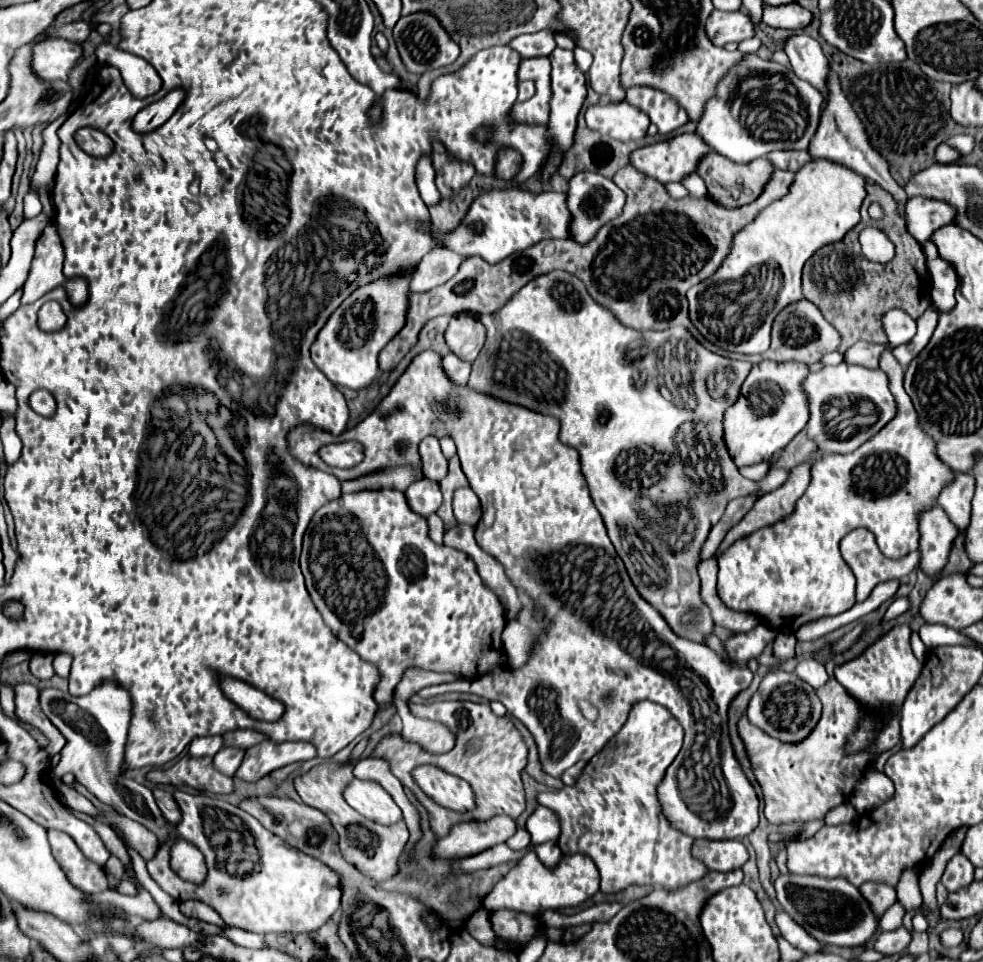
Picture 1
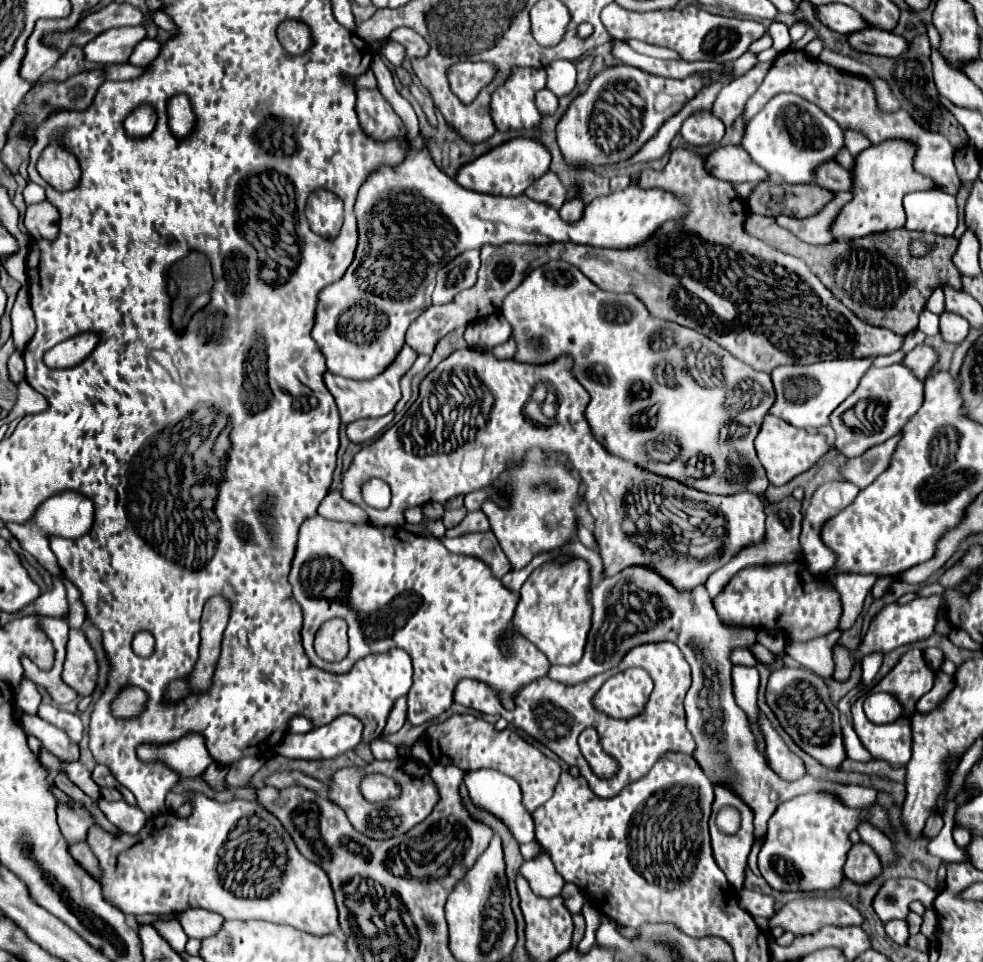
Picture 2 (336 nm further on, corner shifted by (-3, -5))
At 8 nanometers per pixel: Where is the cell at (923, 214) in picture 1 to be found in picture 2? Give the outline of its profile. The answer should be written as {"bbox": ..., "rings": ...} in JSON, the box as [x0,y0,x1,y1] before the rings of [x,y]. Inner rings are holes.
{"bbox":[903,188,959,236],"rings":[[[935,188],[931,192],[911,192],[903,198],[907,230],[935,232],[951,236],[959,222],[955,196]]]}

